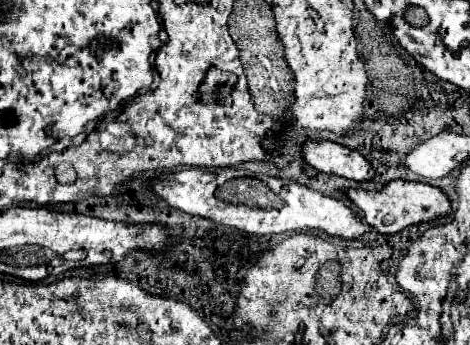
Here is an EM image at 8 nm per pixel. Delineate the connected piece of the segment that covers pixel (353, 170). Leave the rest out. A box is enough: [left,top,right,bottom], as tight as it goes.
[302,139,374,181]

